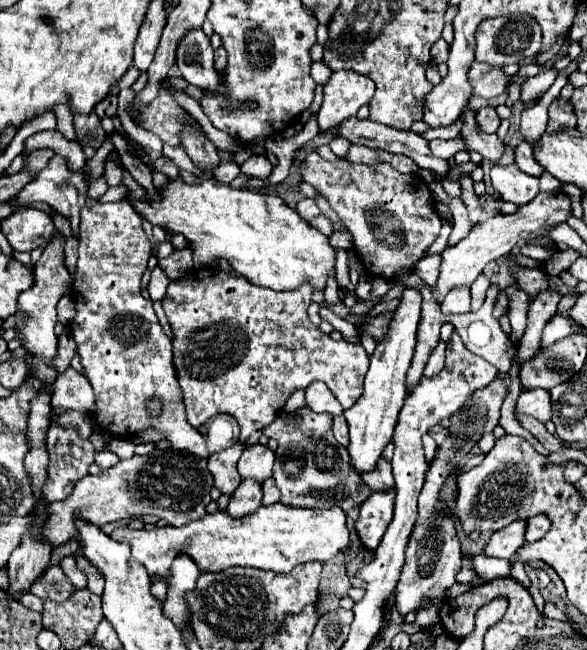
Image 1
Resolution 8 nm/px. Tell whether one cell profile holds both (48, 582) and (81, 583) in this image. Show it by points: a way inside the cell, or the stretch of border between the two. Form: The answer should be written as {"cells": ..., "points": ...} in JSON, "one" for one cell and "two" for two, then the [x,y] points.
{"cells":"two","points":[[60,565],[63,568],[65,575],[67,575],[67,577],[71,580],[71,583],[74,585],[74,589]]}

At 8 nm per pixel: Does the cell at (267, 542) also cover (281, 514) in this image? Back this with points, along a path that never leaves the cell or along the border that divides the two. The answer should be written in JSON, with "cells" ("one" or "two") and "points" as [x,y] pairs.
{"cells":"one","points":[[271,526]]}

